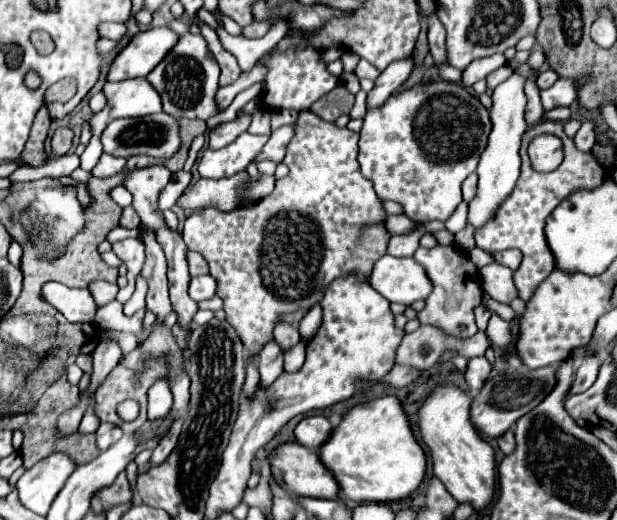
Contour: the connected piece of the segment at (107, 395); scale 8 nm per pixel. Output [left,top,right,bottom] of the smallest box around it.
[96,357,168,433]

